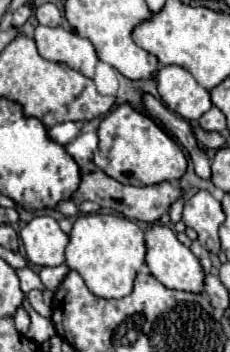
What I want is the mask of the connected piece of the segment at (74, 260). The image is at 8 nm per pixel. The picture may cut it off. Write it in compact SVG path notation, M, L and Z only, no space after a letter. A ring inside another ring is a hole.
M92 213L76 219L66 245L66 265L80 273L90 293L102 299L122 299L132 291L136 271L144 265L144 231L114 213Z

